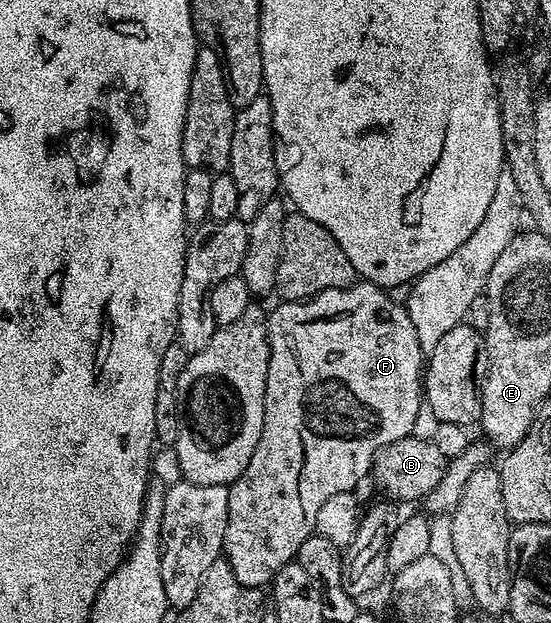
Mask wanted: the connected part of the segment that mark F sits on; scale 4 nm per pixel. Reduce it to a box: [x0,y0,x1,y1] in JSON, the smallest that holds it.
[222,283,425,590]

